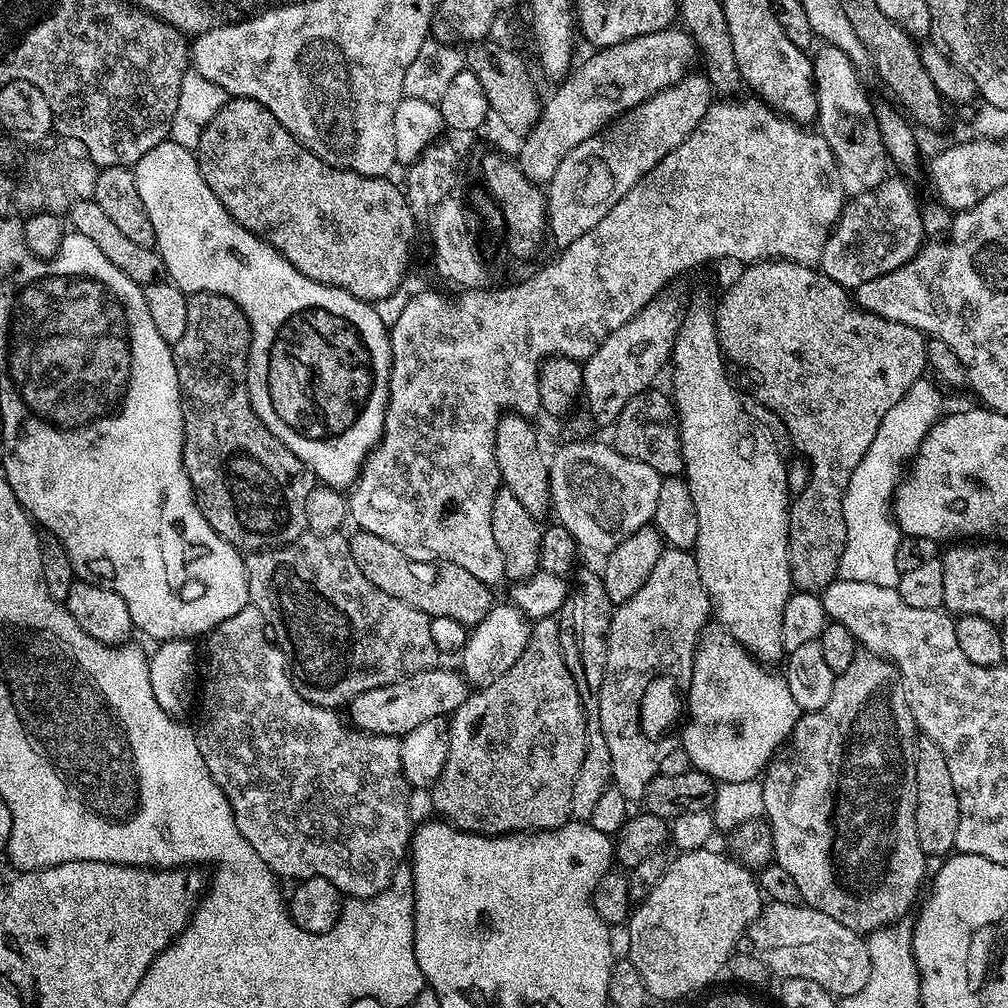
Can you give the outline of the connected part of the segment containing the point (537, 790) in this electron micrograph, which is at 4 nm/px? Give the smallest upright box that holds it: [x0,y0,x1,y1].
[431,618,588,836]

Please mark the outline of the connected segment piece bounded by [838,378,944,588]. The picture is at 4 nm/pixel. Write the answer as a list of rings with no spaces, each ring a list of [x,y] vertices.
[[[922,378],[914,382],[902,399],[890,406],[886,418],[882,418],[882,426],[878,426],[878,434],[874,434],[874,442],[870,442],[870,450],[866,450],[866,458],[862,458],[854,474],[850,474],[852,490],[846,490],[842,514],[846,524],[852,524],[852,552],[847,552],[845,548],[842,550],[839,579],[850,582],[872,580],[874,586],[887,588],[896,586],[892,581],[892,572],[896,568],[892,553],[892,528],[900,530],[894,519],[896,489],[906,475],[906,465],[919,451],[928,431],[940,419],[940,407],[944,404],[940,397],[941,389],[929,380]]]

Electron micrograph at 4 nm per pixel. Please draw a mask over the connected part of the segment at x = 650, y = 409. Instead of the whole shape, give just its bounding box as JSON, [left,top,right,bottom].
[614,390,684,478]

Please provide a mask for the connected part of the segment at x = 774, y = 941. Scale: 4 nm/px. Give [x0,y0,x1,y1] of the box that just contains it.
[748,901,870,998]

